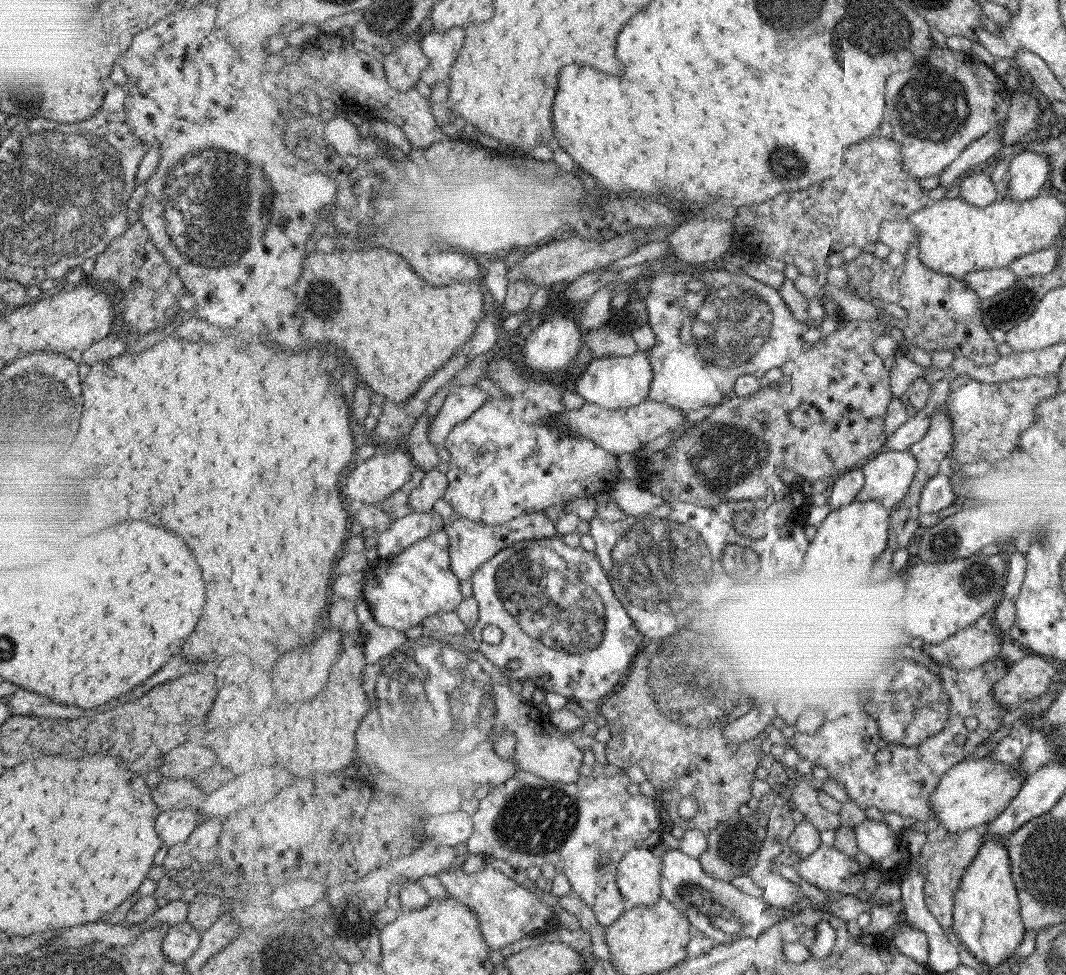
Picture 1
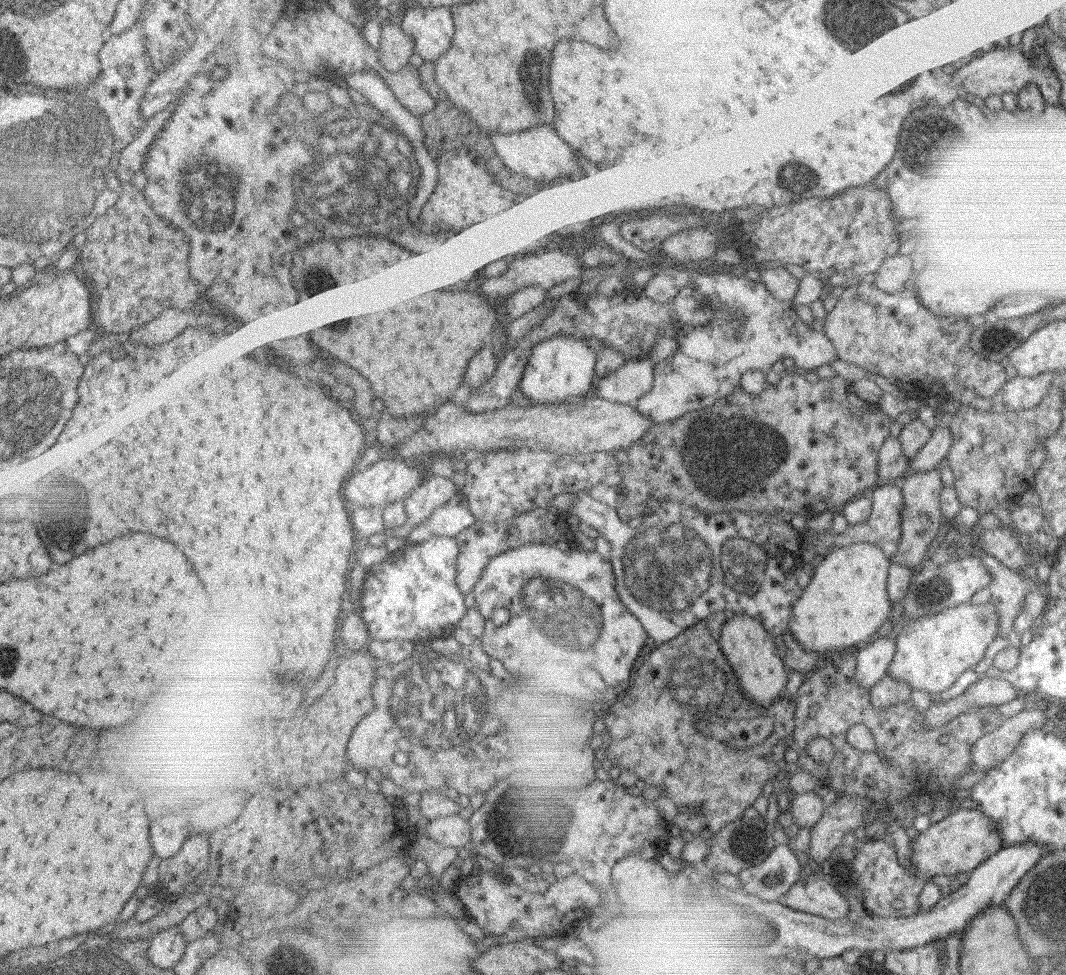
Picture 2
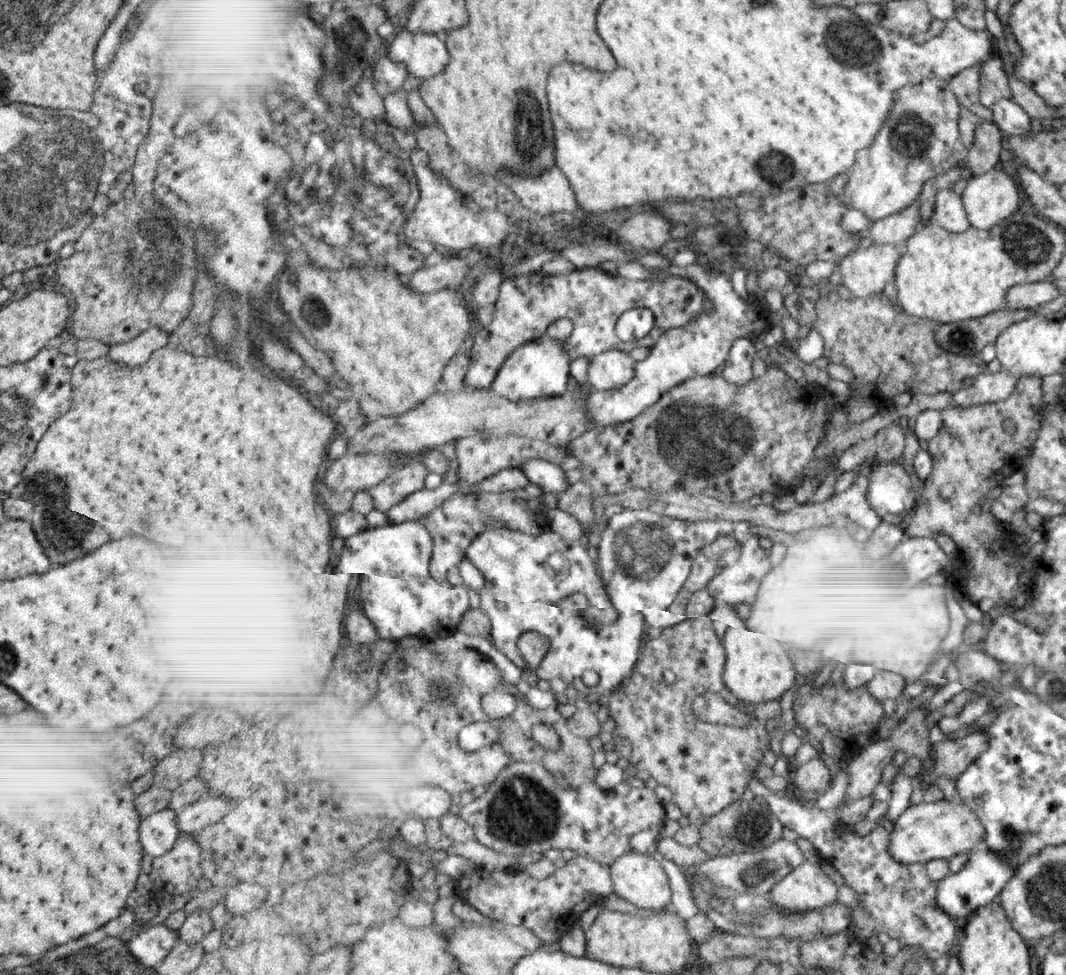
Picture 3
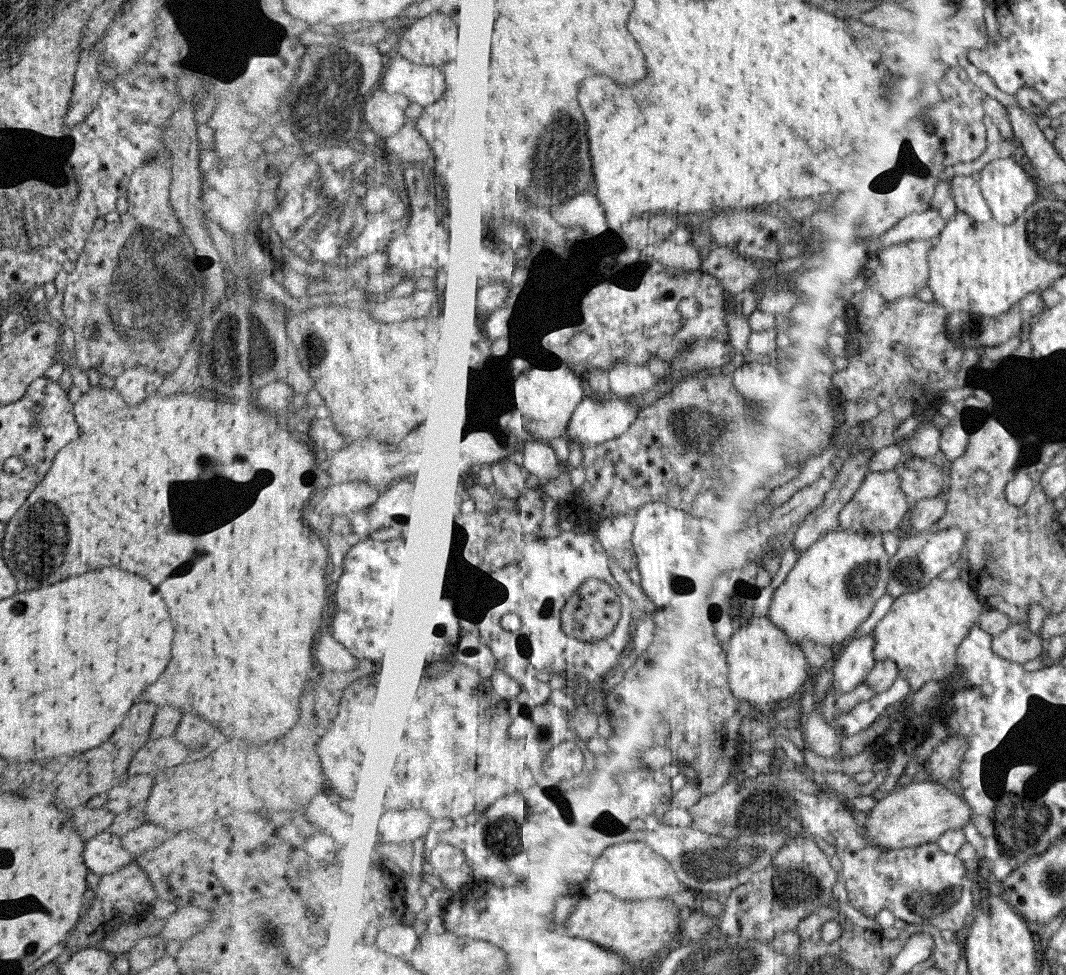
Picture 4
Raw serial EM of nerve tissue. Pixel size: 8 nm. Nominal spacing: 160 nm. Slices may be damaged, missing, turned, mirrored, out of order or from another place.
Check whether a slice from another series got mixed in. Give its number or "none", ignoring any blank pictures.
none

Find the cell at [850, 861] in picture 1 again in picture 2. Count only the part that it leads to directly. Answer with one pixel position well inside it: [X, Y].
[819, 897]

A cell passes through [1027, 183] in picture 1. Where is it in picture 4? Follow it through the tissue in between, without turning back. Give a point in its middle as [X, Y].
[1008, 190]

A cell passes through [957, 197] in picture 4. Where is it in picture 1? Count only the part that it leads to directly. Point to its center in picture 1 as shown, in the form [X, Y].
[978, 190]

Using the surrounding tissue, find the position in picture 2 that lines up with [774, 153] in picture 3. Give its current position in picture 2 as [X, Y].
[796, 173]

